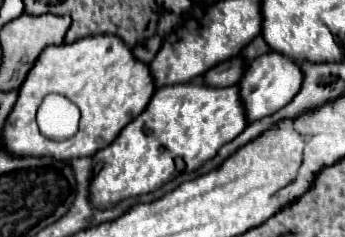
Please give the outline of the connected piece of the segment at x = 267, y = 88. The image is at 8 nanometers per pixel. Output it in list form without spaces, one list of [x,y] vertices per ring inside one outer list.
[[[278,52],[262,54],[254,60],[246,60],[244,74],[240,78],[240,100],[248,122],[262,120],[264,116],[272,116],[280,108],[284,108],[300,90],[302,86],[302,70],[292,60],[286,60],[286,56],[278,56]]]

